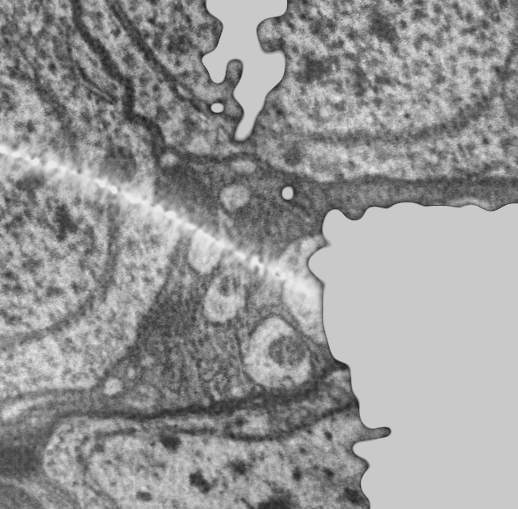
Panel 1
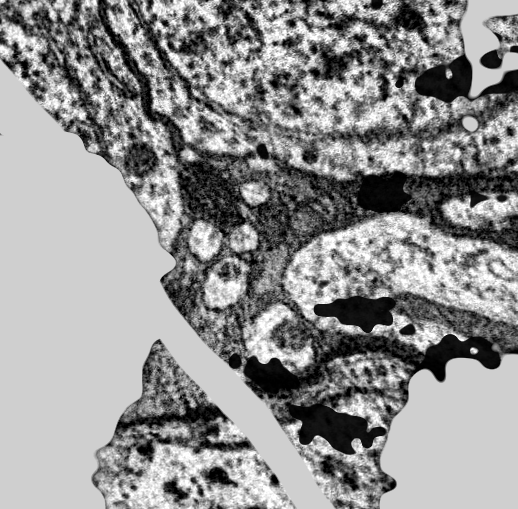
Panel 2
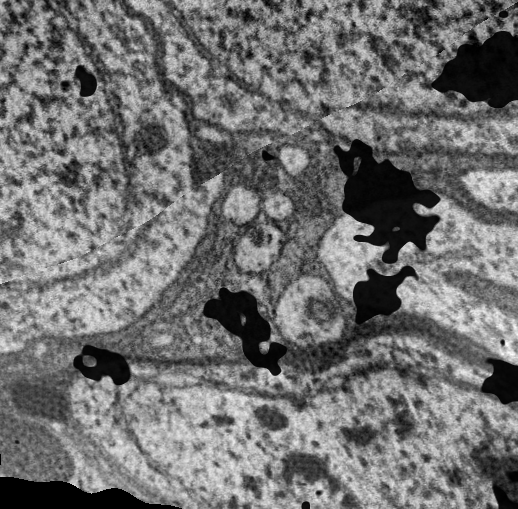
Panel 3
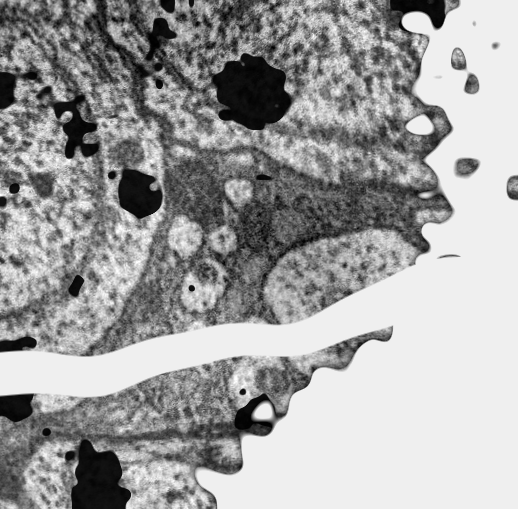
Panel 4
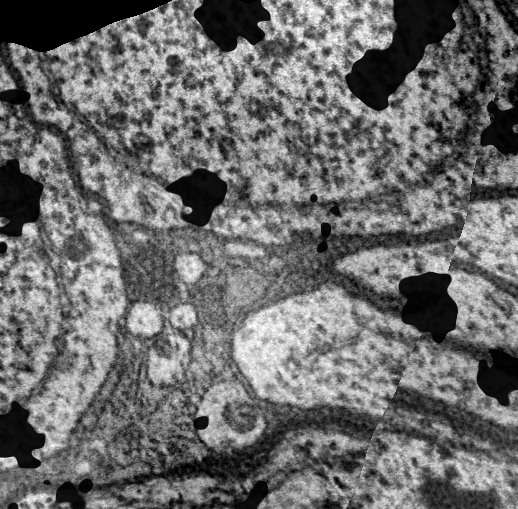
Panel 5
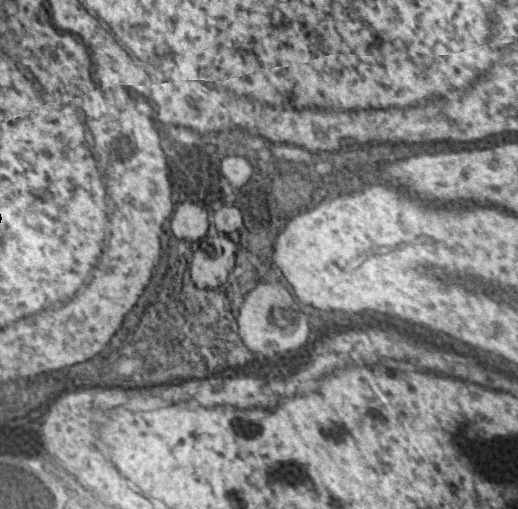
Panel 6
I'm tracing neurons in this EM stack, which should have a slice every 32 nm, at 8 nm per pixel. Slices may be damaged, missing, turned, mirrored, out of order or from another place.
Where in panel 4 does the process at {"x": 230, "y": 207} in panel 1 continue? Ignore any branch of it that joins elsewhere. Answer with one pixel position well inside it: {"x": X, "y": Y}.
{"x": 240, "y": 192}

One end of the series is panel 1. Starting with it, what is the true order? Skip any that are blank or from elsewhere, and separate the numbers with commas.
1, 2, 4, 3, 6, 5

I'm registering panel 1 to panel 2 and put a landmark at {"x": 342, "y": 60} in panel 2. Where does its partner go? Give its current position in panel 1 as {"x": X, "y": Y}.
{"x": 321, "y": 65}

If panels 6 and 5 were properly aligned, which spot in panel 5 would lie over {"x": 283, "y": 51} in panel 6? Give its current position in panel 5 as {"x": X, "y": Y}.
{"x": 261, "y": 140}

